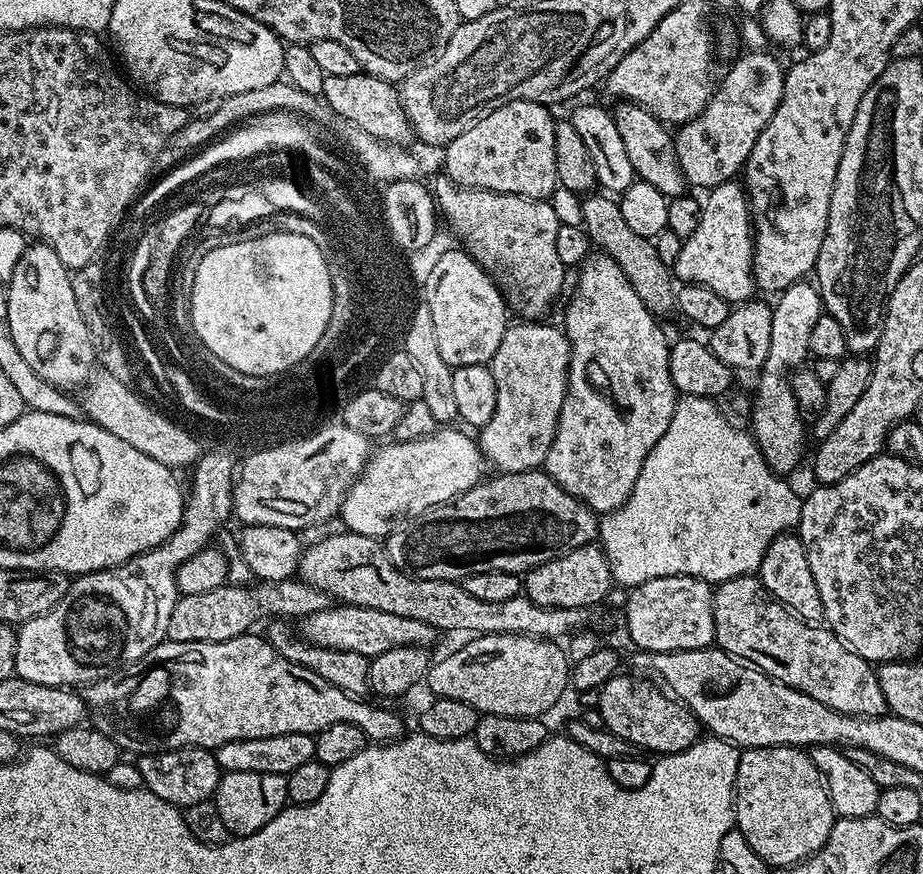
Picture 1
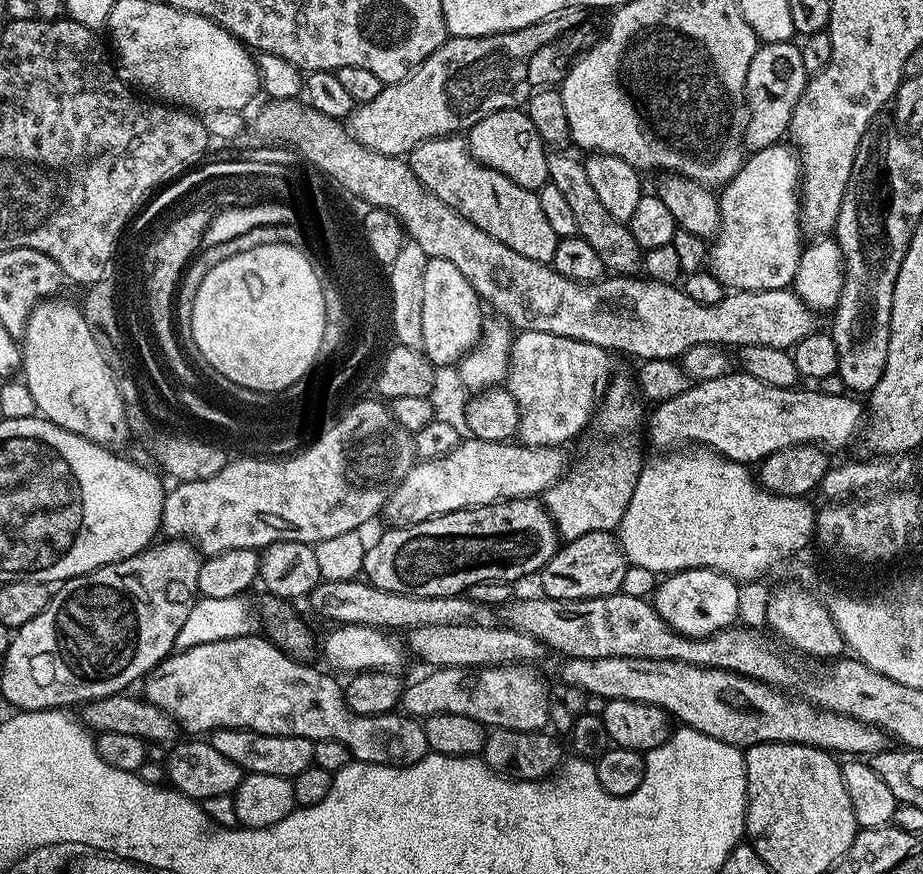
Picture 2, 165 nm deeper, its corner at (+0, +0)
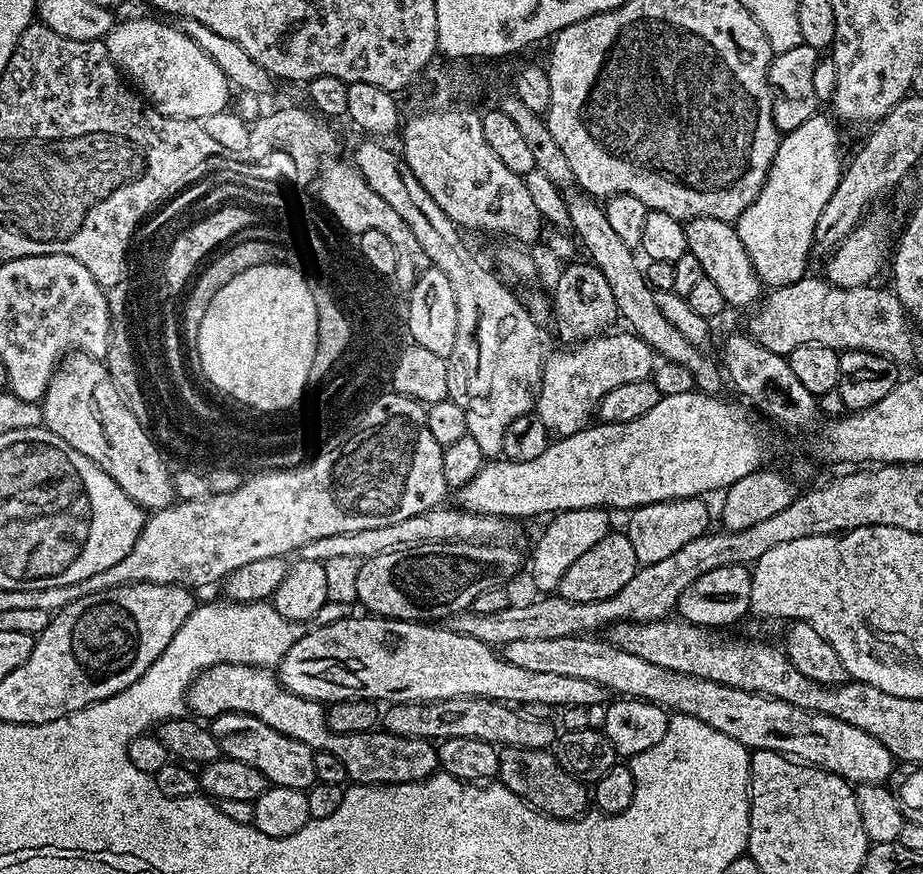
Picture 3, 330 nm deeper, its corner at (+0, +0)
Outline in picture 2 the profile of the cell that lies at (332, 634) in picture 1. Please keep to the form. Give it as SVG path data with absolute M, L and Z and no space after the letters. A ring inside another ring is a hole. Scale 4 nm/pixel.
M471 622L447 624L446 626L422 626L411 629L407 633L409 635L408 644L412 647L413 654L421 656L428 666L467 668L469 670L477 666L532 662L528 660L536 660L543 652L546 652L545 645L525 632L516 632L507 626L492 627Z

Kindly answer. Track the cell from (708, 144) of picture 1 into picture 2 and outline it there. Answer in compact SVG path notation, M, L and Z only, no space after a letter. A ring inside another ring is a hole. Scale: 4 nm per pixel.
M785 42L782 44L761 43L756 49L754 58L746 70L744 82L743 103L748 103L748 125L744 128L744 144L749 153L761 152L763 148L770 148L777 143L788 130L788 123L792 117L794 106L800 95L804 93L804 85L808 83L810 74L802 66L802 54L795 43Z

